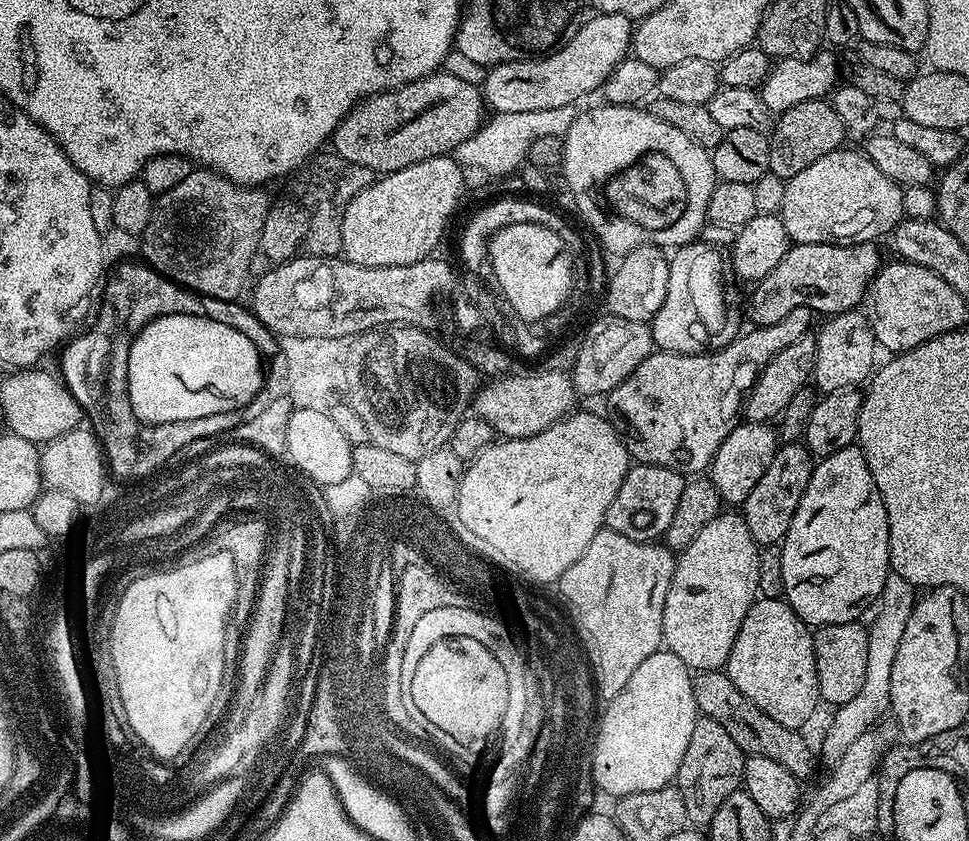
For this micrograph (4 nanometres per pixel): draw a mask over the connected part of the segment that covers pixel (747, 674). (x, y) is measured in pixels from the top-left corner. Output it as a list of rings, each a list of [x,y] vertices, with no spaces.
[[[760,598],[750,606],[728,655],[726,671],[734,686],[774,722],[799,729],[821,703],[814,666],[813,629],[783,598]]]

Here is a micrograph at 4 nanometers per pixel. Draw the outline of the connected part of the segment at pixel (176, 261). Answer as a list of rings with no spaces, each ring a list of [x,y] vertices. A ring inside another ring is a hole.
[[[207,166],[197,167],[190,174],[186,174],[186,178],[182,178],[182,182],[178,182],[178,186],[174,186],[170,190],[159,193],[158,199],[155,201],[152,217],[146,226],[146,230],[139,237],[139,255],[157,272],[164,273],[170,279],[178,284],[184,285],[185,288],[191,288],[194,292],[201,292],[203,296],[210,298],[222,298],[223,300],[241,299],[240,295],[244,292],[244,287],[249,287],[248,271],[252,268],[252,259],[258,256],[260,252],[260,231],[266,222],[266,214],[270,207],[270,196],[264,193],[265,189],[260,186],[249,186],[246,184],[237,184],[231,177],[225,176],[222,172],[217,172]]]

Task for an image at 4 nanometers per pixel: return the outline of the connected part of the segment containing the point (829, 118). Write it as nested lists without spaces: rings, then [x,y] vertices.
[[[824,98],[807,99],[806,102],[796,103],[775,119],[769,135],[770,146],[769,172],[787,181],[794,174],[801,173],[810,163],[824,157],[830,152],[837,151],[843,144],[848,131],[844,120],[838,116],[832,104]]]

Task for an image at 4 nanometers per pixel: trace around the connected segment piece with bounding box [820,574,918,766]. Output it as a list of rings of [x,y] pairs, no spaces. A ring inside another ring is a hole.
[[[889,574],[880,591],[878,603],[875,605],[877,606],[876,617],[873,618],[872,624],[867,625],[870,647],[866,653],[866,679],[862,682],[858,694],[850,698],[850,702],[839,705],[833,711],[836,713],[833,714],[832,721],[824,732],[824,741],[820,744],[825,765],[839,764],[842,754],[851,743],[855,742],[860,735],[869,732],[871,728],[875,728],[889,715],[892,707],[890,673],[894,671],[894,657],[898,654],[898,642],[902,642],[902,633],[906,630],[906,622],[910,622],[910,614],[917,599],[917,589],[910,582],[906,582],[906,578]]]

